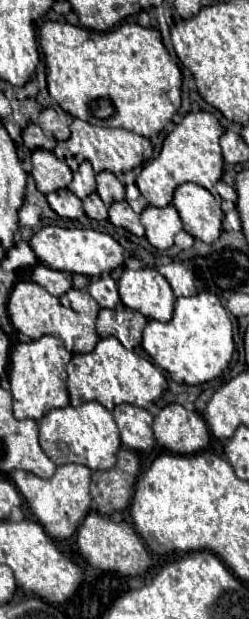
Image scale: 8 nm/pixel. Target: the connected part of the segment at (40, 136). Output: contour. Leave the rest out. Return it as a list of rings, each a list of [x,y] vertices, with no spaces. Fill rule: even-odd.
[[[28,123],[28,127],[22,131],[22,139],[24,139],[24,145],[30,151],[34,151],[34,149],[54,149],[56,147],[56,139],[44,135],[42,129],[34,123]]]

